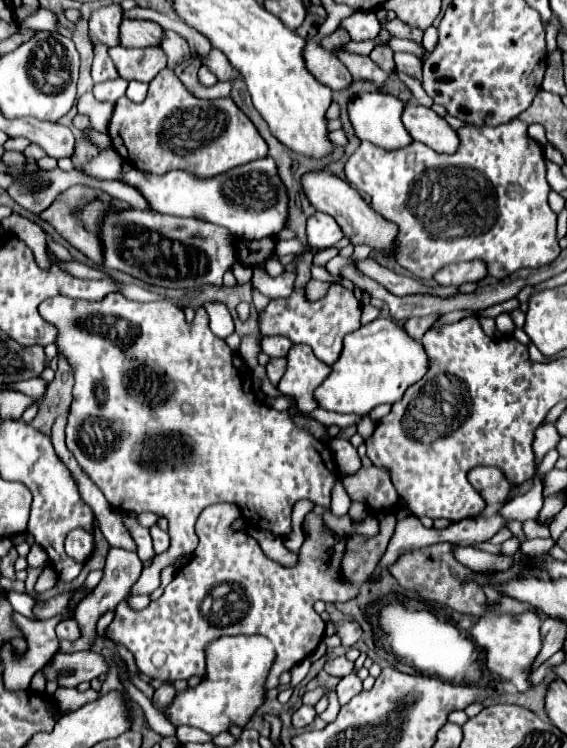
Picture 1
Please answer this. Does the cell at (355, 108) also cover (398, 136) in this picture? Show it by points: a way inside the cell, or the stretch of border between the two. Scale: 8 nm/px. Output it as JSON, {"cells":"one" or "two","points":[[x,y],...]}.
{"cells":"one","points":[[380,117]]}

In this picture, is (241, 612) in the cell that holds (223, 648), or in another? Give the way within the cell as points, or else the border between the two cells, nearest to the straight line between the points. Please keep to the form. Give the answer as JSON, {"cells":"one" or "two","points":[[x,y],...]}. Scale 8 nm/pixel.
{"cells":"two","points":[[206,670],[206,651],[210,643],[216,642],[218,639],[224,638],[225,636],[252,636],[255,634],[261,635]]}

